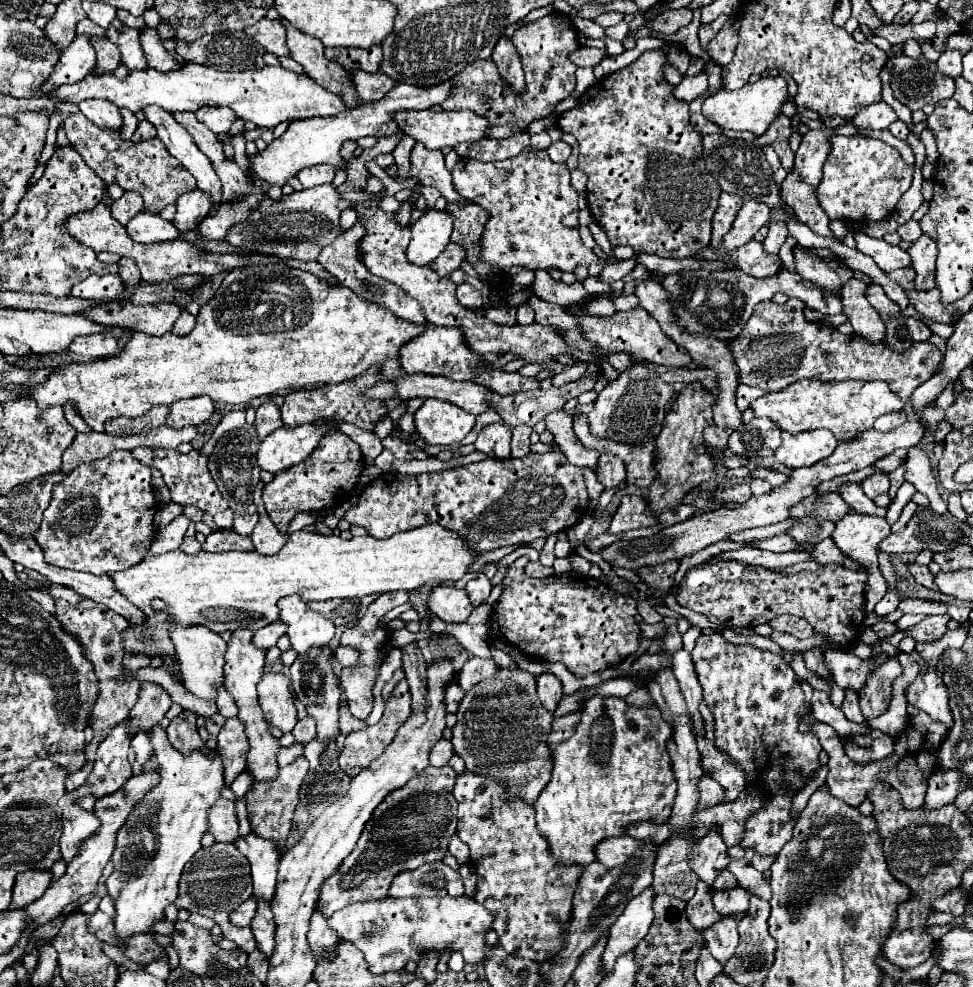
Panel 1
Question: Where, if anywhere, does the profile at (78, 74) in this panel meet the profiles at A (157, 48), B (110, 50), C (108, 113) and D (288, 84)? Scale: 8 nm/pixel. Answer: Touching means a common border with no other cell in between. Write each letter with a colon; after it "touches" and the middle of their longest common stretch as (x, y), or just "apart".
A: apart
B: touches (94, 51)
C: apart
D: touches (68, 84)

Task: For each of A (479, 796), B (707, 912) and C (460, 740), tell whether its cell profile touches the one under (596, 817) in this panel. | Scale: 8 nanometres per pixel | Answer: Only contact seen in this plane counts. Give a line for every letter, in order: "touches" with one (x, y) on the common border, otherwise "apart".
A: touches (547, 843)
B: apart
C: touches (550, 776)

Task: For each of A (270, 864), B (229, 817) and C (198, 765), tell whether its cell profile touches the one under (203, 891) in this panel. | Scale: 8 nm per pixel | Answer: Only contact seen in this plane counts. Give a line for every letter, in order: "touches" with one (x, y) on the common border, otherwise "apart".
A: touches (248, 865)
B: touches (224, 842)
C: touches (182, 872)

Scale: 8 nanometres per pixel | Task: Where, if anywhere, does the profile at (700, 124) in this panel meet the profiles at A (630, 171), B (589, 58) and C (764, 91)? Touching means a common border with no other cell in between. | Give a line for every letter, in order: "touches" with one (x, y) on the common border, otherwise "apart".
A: touches (690, 122)
B: apart
C: touches (706, 117)

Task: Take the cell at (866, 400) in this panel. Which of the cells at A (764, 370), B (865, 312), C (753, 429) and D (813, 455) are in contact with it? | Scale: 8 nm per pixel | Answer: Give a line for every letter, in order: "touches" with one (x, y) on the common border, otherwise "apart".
A: touches (843, 380)
B: apart
C: touches (771, 420)
D: touches (812, 430)

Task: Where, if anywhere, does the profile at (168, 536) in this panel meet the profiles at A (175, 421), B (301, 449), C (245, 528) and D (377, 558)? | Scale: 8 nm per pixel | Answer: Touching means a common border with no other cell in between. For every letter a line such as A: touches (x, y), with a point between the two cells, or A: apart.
A: apart
B: apart
C: apart
D: touches (163, 551)

